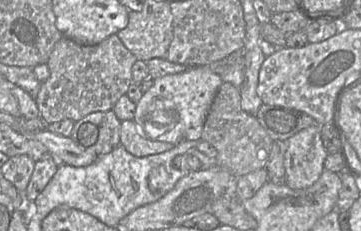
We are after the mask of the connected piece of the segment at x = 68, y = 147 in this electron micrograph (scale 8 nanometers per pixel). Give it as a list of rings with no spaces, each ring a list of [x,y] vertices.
[[[47,130],[29,134],[33,139],[42,143],[50,157],[59,164],[73,167],[86,167],[93,164],[99,157],[78,146],[71,137],[53,134]]]

